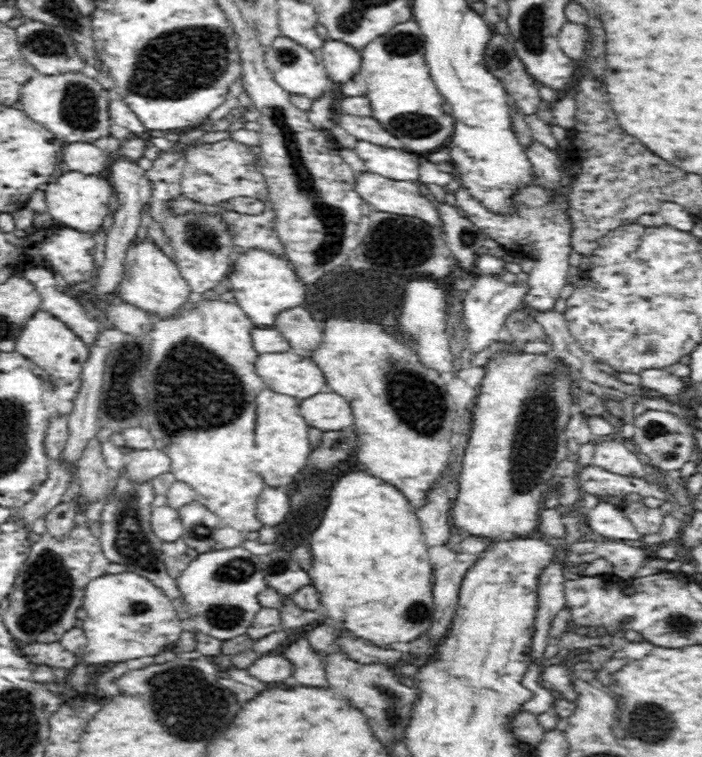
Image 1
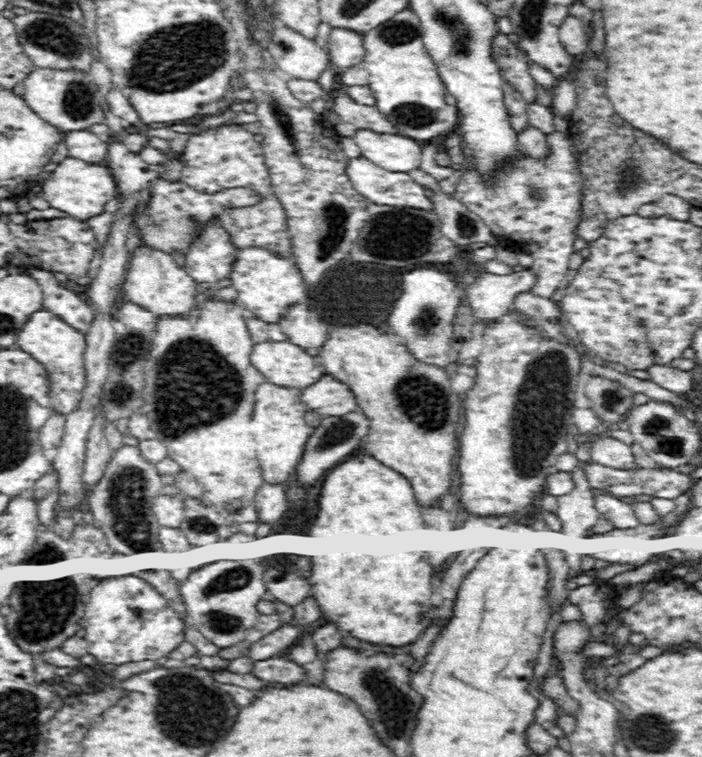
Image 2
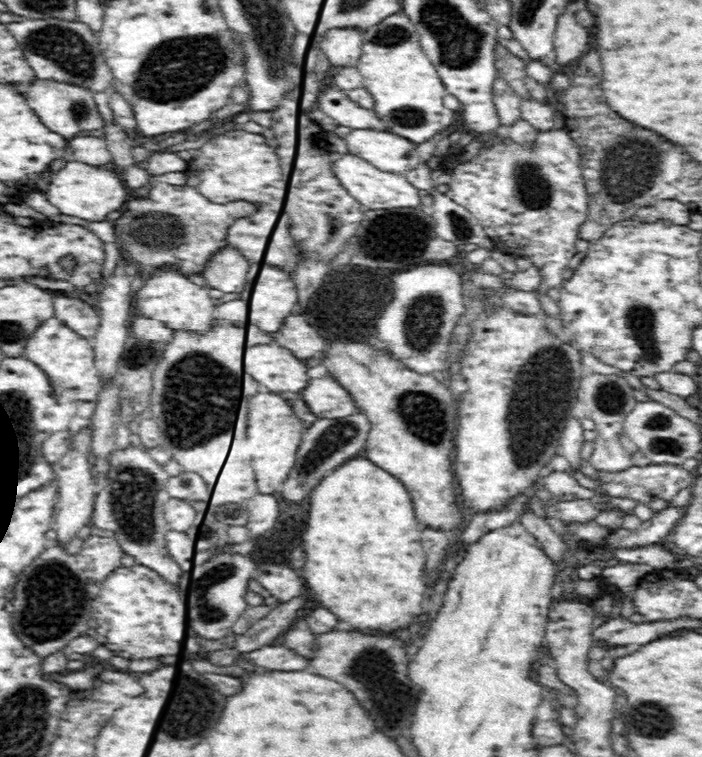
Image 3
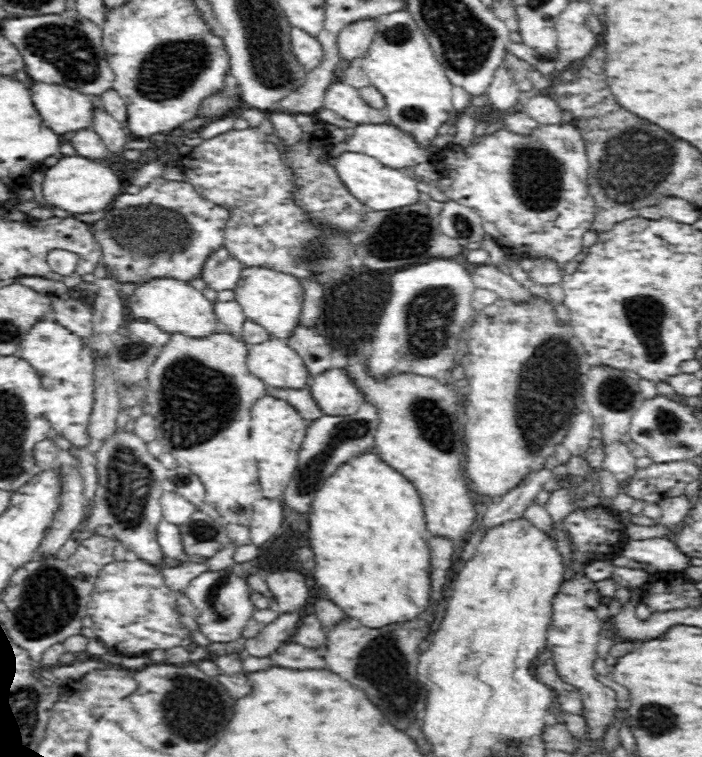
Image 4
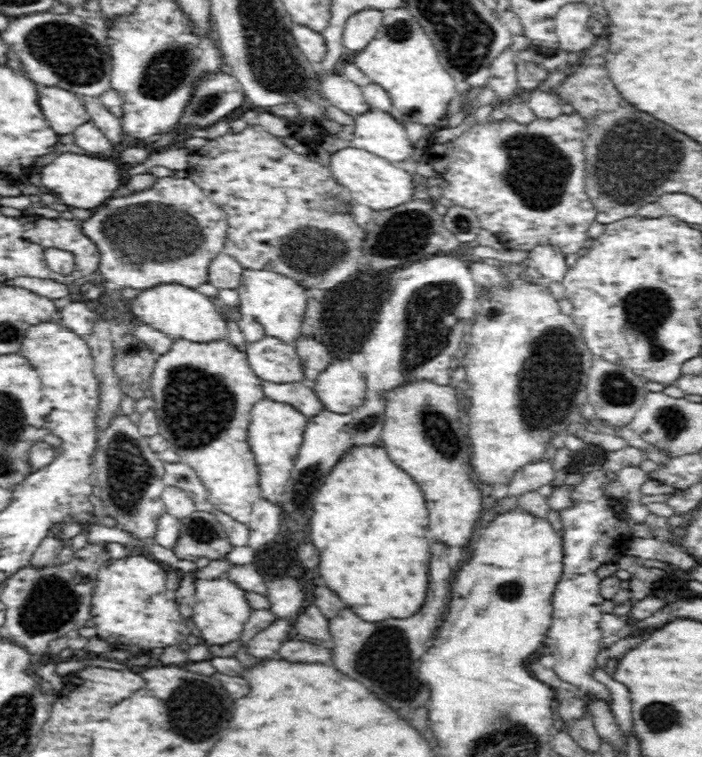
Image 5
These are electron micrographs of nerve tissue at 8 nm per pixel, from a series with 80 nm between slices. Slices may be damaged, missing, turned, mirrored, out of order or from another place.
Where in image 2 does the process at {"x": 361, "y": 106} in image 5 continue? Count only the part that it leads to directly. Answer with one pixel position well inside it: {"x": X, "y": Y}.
{"x": 365, "y": 117}

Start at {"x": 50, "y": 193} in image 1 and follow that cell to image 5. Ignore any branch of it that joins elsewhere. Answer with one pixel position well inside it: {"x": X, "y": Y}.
{"x": 83, "y": 181}

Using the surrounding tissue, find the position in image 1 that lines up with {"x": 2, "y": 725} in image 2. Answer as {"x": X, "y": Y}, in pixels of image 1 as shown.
{"x": 2, "y": 721}

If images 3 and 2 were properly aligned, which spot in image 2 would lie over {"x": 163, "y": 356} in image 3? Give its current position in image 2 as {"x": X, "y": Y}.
{"x": 155, "y": 347}

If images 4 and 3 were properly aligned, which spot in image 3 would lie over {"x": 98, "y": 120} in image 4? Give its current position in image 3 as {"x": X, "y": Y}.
{"x": 101, "y": 121}

